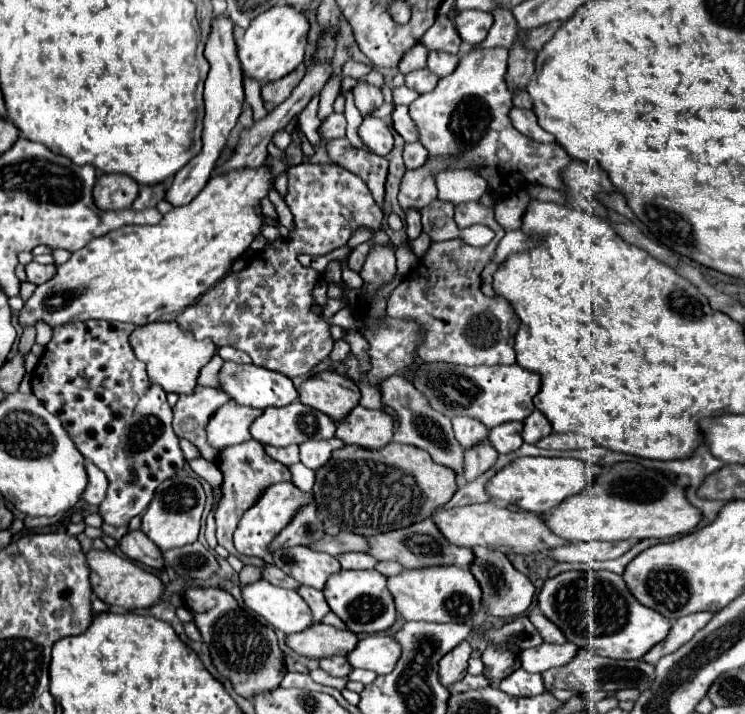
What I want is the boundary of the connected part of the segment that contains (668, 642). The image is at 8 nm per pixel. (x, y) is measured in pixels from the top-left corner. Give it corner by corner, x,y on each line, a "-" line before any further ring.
695,612
695,614
689,614
689,616
683,616
679,618
673,628
669,630
667,638
659,644
655,644
645,656
643,660
649,662
649,664
655,664
661,656
677,650
681,644
685,644
687,640
691,640
691,636
701,630
709,620
713,618
713,612

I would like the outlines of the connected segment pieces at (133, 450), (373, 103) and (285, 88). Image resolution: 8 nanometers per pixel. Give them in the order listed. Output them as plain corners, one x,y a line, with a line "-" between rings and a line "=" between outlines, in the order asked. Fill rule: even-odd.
85,320
77,324
55,326
43,356
31,372
33,394
45,404
49,412
61,420
77,450
105,472
109,488
105,500
99,506
99,514
103,522
111,526
127,526
131,518
139,516
151,502
155,488
181,470
185,462
185,456
179,448
179,438
171,428
173,412
167,404
165,390
149,380
145,364
135,358
129,346
129,334
133,328
133,324
109,320
=
361,82
353,88
353,96
355,96
355,106
359,108
363,118
367,118
373,110
377,110
383,104
381,90
375,86
369,86
365,82
=
301,64
301,68
293,70
289,76
283,76
281,80
275,80
273,84
263,84
261,88
261,96
263,96
263,104
265,108
275,108
277,104
281,104
285,98
289,98
289,94
293,92
293,88
301,82
301,78
305,76
305,64

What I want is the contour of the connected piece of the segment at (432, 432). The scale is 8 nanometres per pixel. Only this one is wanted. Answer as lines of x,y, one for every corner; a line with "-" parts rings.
391,376
389,380
385,380
385,384
381,386
381,396
383,402
391,406
399,416
399,426
395,428
395,436
393,436
395,442
417,446
429,452
433,462
451,468
453,472
457,472
457,476
463,476
463,448
453,434
451,420
445,414
437,412
429,404
429,400
421,392
417,392
417,388
407,378
401,376

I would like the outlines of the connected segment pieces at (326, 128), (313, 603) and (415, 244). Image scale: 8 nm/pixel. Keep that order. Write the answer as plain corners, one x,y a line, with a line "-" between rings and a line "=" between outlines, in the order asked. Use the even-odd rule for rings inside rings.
333,112
333,114
323,122
323,126
319,128
319,134
321,134
323,142
327,142
327,140
333,140
333,138
343,138
343,136
345,136
345,128
347,128
345,116
=
301,586
301,598
309,604
311,608
311,614
313,614
313,622
321,622
329,612
331,608
327,606
325,602
325,596
321,590
315,590
315,588
307,588
307,586
=
422,231
419,237
411,242
411,249
419,259
429,249
430,244
431,240
429,236

